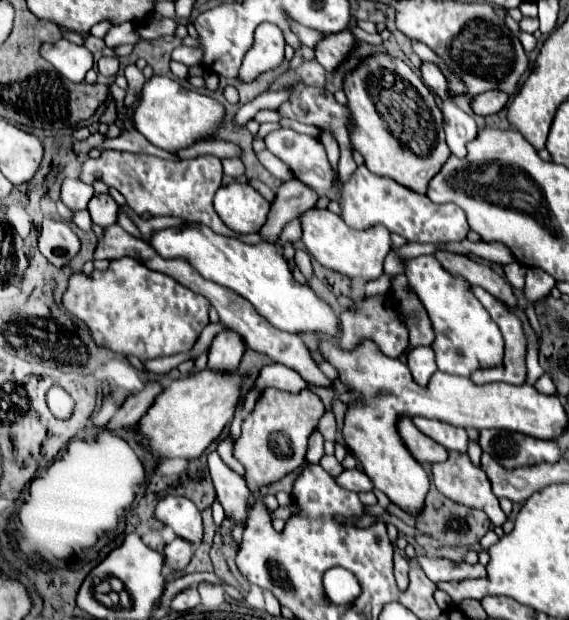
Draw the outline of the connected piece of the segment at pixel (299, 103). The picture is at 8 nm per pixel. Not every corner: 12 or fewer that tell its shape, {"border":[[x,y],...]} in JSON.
{"border":[[291,88],[283,118],[327,130],[339,142],[339,176],[357,168],[351,112],[327,88]]}

